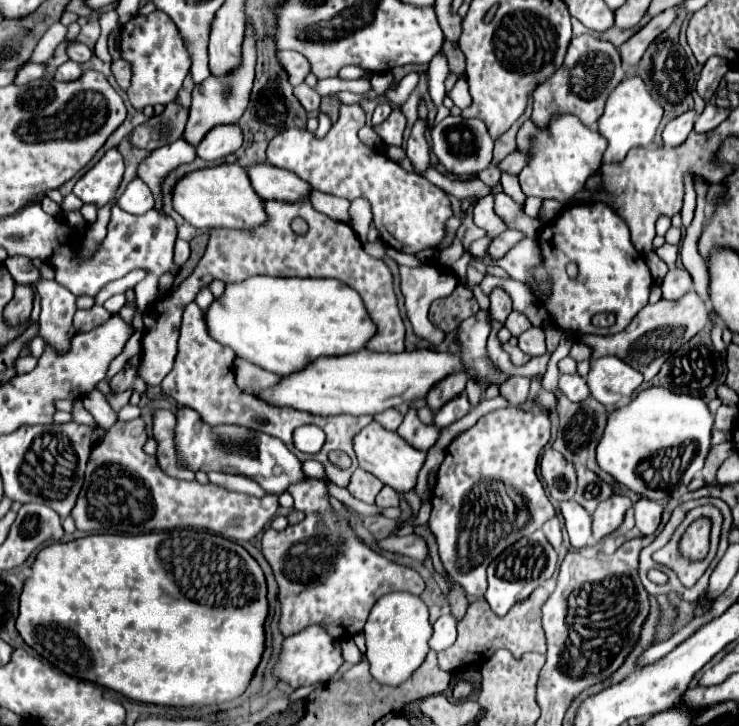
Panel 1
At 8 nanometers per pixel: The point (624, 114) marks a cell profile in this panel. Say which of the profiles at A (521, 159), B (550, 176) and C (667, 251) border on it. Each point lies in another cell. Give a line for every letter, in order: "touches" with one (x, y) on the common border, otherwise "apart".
A: apart
B: touches (606, 141)
C: apart

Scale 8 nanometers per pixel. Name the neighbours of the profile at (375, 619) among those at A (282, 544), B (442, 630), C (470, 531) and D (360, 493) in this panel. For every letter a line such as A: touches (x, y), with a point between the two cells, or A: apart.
A: touches (386, 594)
B: touches (431, 637)
C: apart
D: apart

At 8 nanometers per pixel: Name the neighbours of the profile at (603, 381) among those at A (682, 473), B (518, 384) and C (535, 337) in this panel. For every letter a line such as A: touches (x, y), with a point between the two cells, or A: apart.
A: touches (635, 393)
B: apart
C: apart

